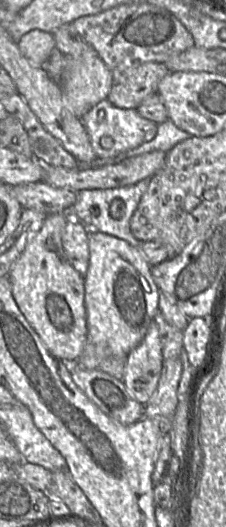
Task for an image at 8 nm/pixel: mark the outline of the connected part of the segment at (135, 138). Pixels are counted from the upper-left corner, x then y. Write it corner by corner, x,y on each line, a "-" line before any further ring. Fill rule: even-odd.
108,100
96,104
80,119
86,129
91,146
97,158
113,159
144,142
145,133
156,123
143,118
135,109
119,108

